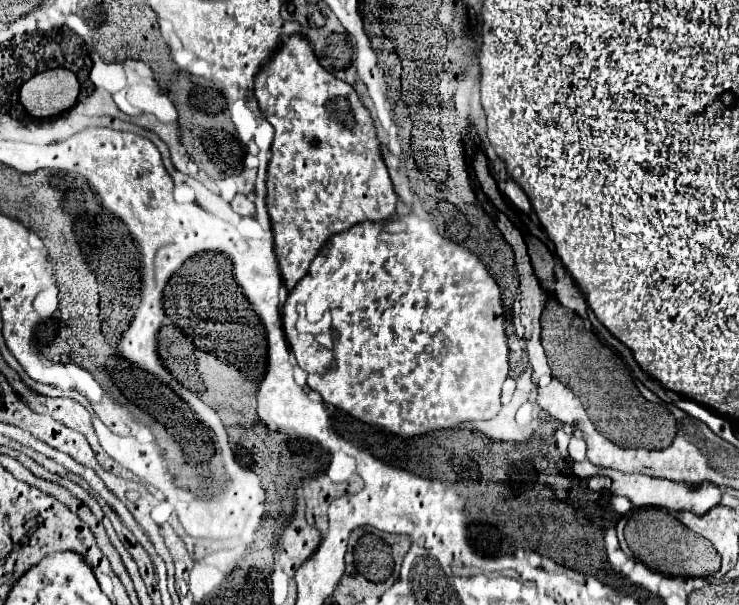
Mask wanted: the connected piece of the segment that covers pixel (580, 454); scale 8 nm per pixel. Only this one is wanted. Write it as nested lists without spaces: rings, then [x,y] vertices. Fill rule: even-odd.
[[[573,436],[569,442],[568,452],[575,462],[582,462],[586,459],[587,445],[583,439]]]

